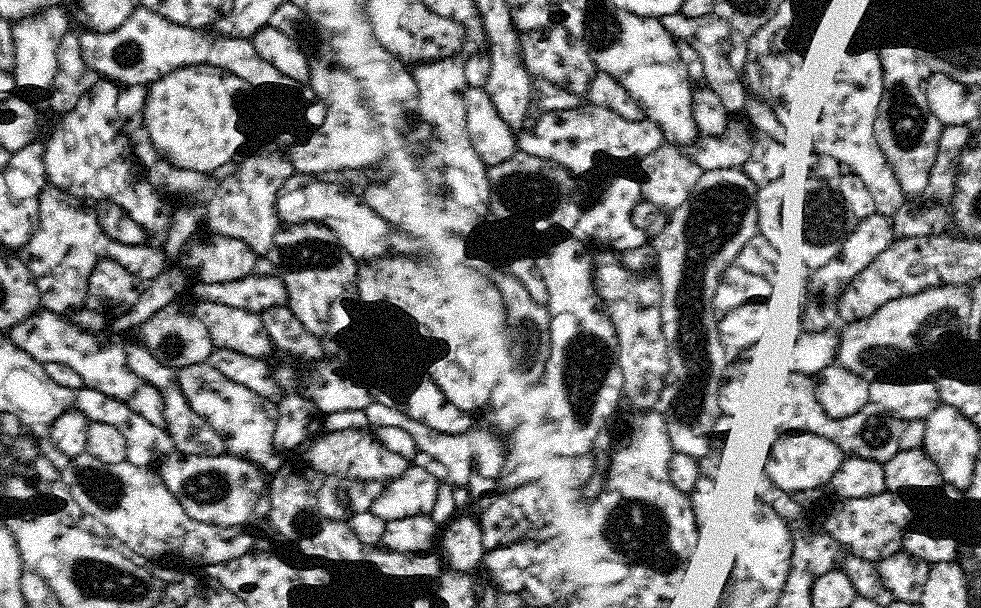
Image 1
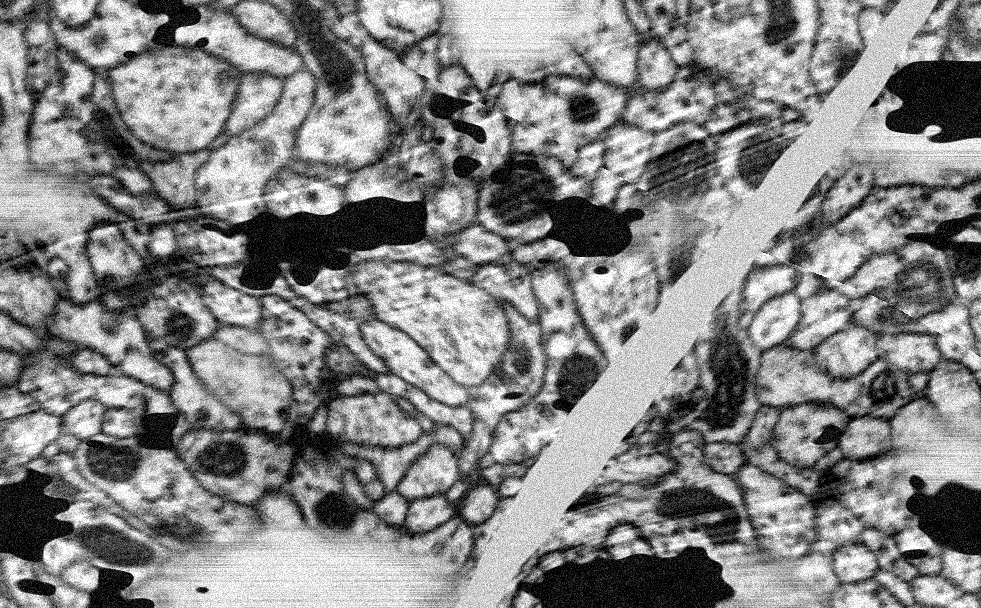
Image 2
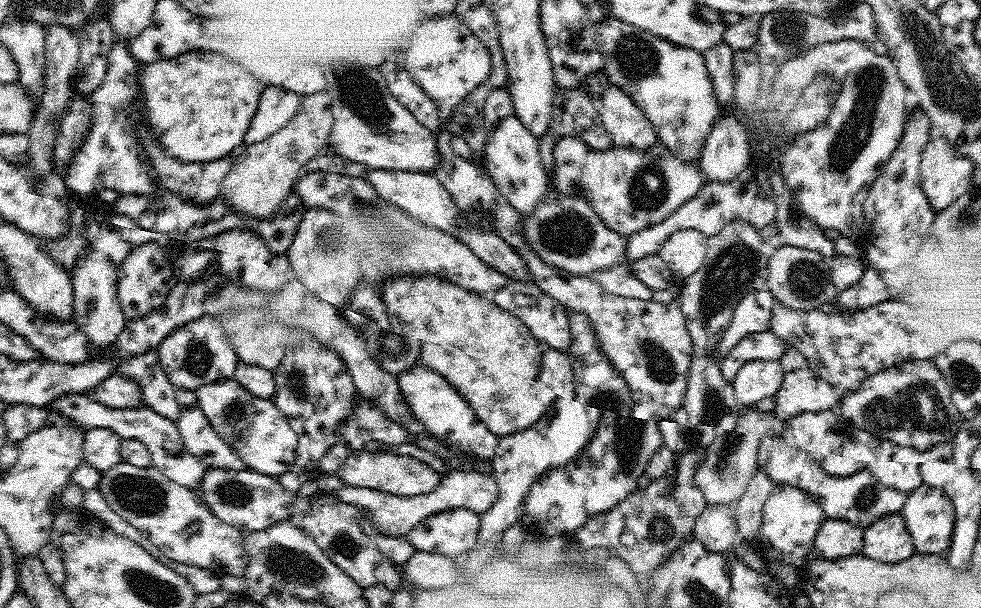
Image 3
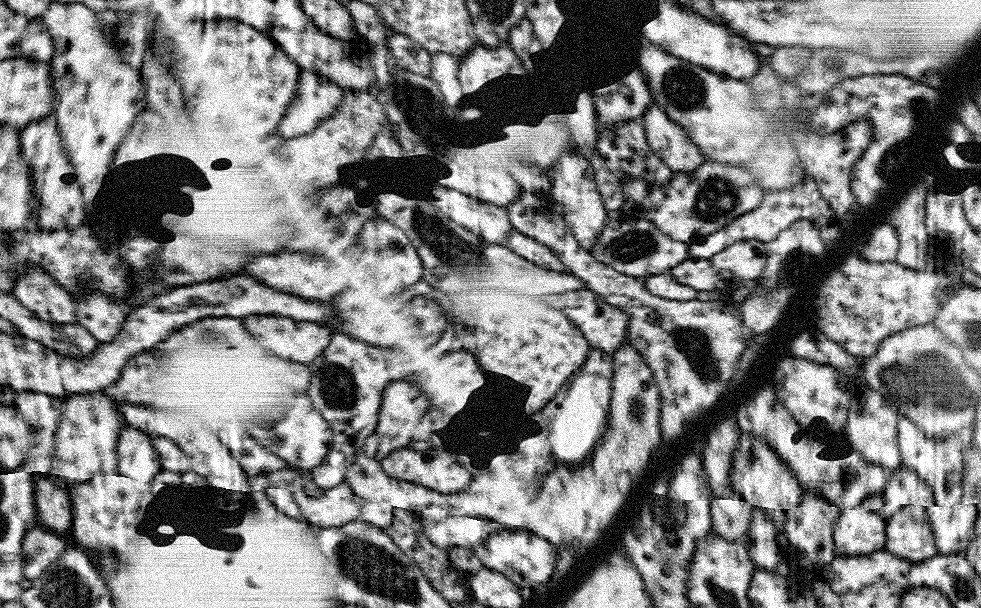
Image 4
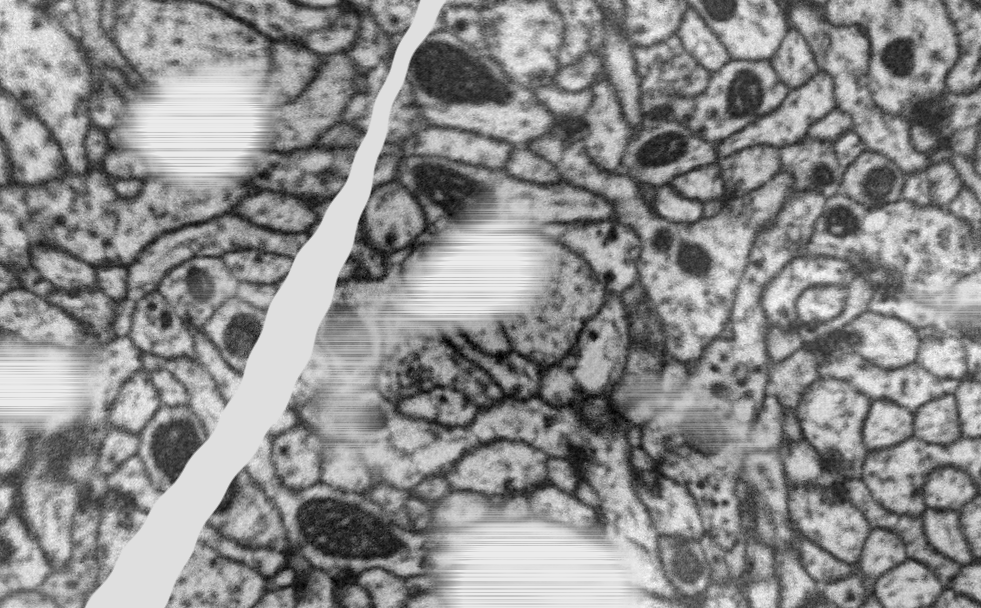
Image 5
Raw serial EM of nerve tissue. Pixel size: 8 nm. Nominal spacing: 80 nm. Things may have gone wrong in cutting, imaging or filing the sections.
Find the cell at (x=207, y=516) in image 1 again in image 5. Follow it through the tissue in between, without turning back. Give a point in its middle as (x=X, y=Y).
(x=299, y=455)

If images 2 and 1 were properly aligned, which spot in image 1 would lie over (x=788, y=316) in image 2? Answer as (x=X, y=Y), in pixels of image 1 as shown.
(x=758, y=325)

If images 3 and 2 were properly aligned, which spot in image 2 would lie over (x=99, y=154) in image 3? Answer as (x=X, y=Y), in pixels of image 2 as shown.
(x=66, y=143)

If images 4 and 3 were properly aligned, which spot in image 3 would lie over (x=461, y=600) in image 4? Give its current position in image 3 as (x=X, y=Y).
(x=387, y=588)

